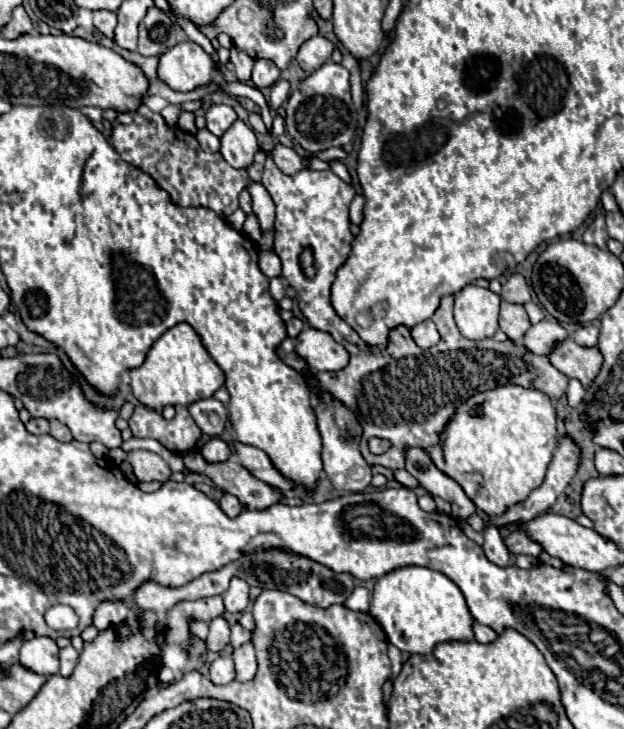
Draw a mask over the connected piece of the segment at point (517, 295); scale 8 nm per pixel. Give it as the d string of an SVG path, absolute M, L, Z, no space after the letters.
M513 272L513 276L507 280L507 284L501 290L501 298L505 298L507 302L515 302L515 304L529 302L529 288L527 288L525 278L519 272Z

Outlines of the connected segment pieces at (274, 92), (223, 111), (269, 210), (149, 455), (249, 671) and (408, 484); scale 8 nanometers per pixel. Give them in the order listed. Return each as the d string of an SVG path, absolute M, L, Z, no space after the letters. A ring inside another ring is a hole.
M279 79L272 87L270 94L270 108L276 111L289 97L290 83Z
M211 106L205 114L205 120L207 120L207 130L215 136L221 136L237 120L237 114L231 106Z
M253 182L247 186L251 200L253 200L253 214L259 220L261 230L273 230L273 220L275 220L275 204L269 196L269 192L265 190L265 186L261 182Z
M131 450L127 462L133 466L135 476L143 482L167 482L171 476L171 468L167 466L167 462L149 450Z
M247 642L239 648L235 648L233 650L233 662L235 662L235 670L237 670L237 680L239 682L249 682L257 672L253 644Z
M397 470L397 472L395 472L395 480L397 480L399 484L403 484L405 488L411 488L411 490L415 490L415 488L419 486L419 482L417 482L407 470Z

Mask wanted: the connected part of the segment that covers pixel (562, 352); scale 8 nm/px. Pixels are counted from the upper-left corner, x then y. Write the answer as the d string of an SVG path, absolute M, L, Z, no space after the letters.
M565 338L563 342L559 342L547 358L565 376L581 380L585 388L593 382L603 362L597 348L583 348L575 344L573 338Z

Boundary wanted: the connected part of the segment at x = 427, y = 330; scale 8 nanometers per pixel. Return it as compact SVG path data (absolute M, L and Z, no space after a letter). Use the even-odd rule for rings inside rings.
M425 320L425 322L417 324L417 326L413 326L413 328L411 328L411 336L413 336L415 344L421 346L421 348L431 348L431 346L435 346L435 344L439 342L439 338L441 338L437 326L433 324L433 320Z

